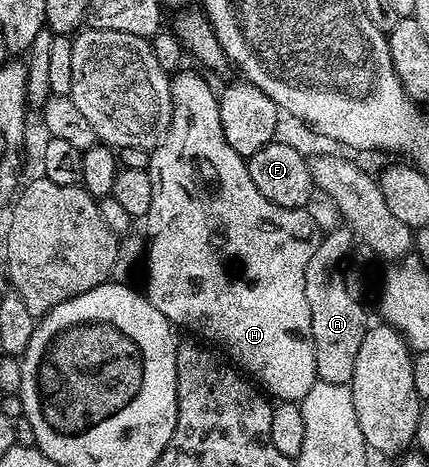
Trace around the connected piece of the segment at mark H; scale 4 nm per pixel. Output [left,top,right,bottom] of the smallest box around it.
[144,68,320,403]

